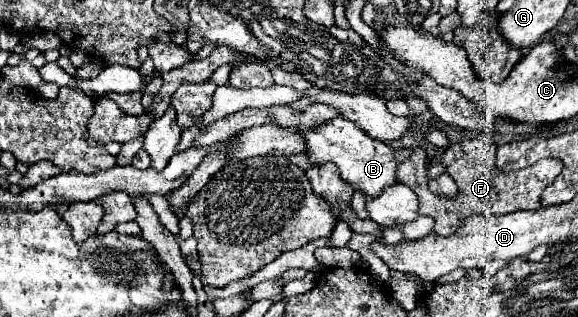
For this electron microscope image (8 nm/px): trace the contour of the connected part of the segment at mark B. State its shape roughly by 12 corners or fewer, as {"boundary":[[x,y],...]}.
{"boundary":[[345,118],[307,128],[311,164],[337,164],[371,198],[411,156]]}

